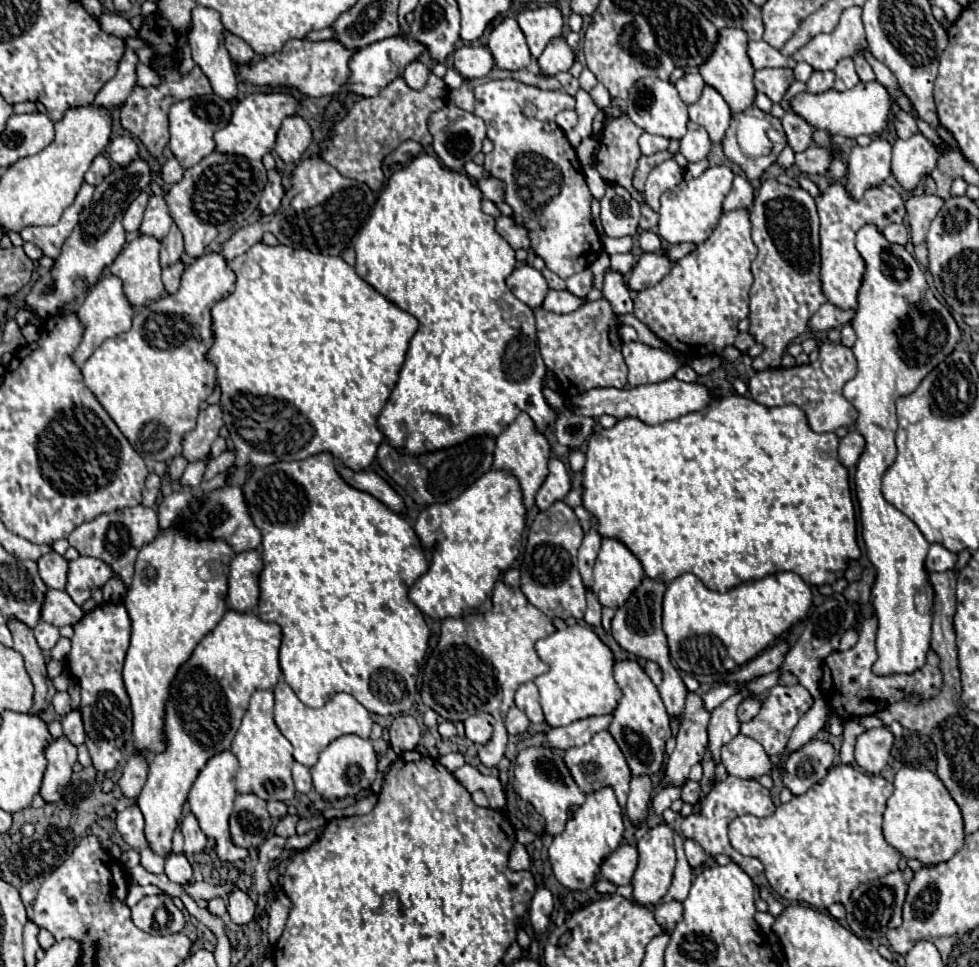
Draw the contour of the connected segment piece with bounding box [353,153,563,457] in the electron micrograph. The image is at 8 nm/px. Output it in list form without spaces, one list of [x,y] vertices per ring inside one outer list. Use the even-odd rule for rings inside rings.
[[[421,153],[419,157],[415,157],[407,167],[395,171],[391,175],[391,179],[387,181],[385,189],[381,191],[377,203],[372,209],[371,216],[365,221],[363,227],[358,231],[353,240],[353,249],[357,253],[357,263],[355,263],[355,273],[367,281],[375,291],[379,291],[387,301],[395,303],[399,309],[411,313],[417,321],[419,321],[419,329],[413,335],[409,349],[407,349],[407,357],[403,363],[403,369],[399,373],[399,381],[395,385],[395,389],[391,391],[379,419],[379,431],[385,435],[385,439],[389,441],[391,447],[395,447],[397,451],[411,455],[411,457],[419,457],[425,453],[433,453],[437,449],[447,449],[453,447],[469,437],[497,437],[501,431],[507,429],[507,425],[511,425],[515,421],[515,417],[525,411],[529,413],[529,417],[533,419],[535,427],[543,433],[549,427],[553,427],[555,419],[559,417],[559,413],[563,413],[563,409],[553,409],[541,389],[543,389],[543,371],[545,371],[545,363],[541,359],[539,347],[537,347],[537,335],[535,335],[535,315],[533,309],[527,307],[525,303],[521,303],[505,285],[505,277],[515,269],[515,251],[511,249],[511,245],[495,231],[495,219],[491,215],[485,215],[481,211],[481,191],[475,187],[475,183],[471,183],[471,179],[463,173],[453,173],[449,169],[445,169],[435,157]]]

